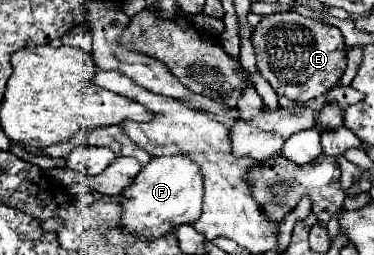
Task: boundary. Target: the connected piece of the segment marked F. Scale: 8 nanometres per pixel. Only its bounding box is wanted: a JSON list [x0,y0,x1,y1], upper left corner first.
[122,155,204,237]

